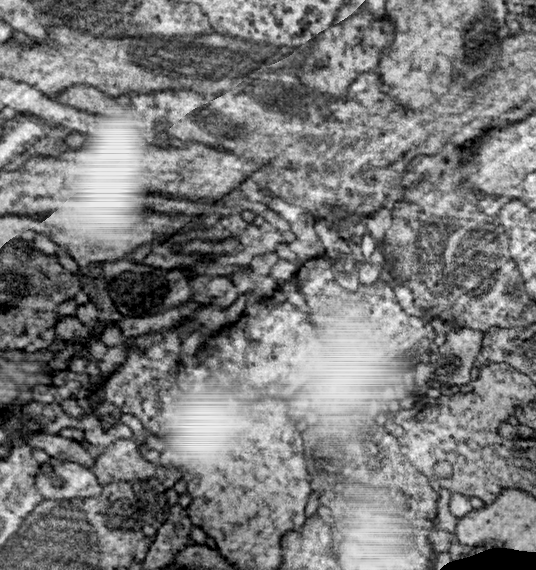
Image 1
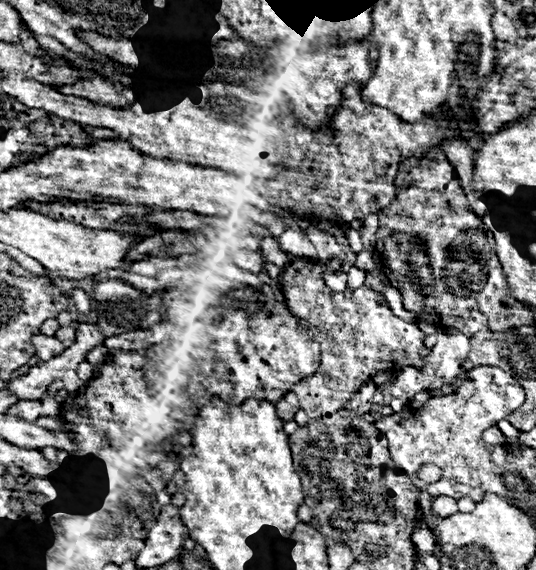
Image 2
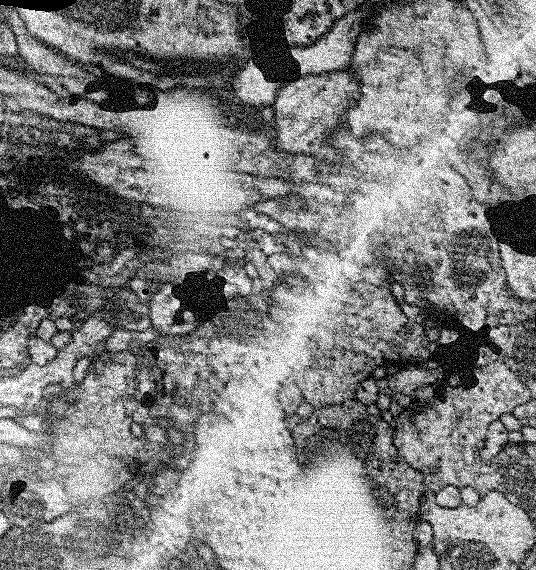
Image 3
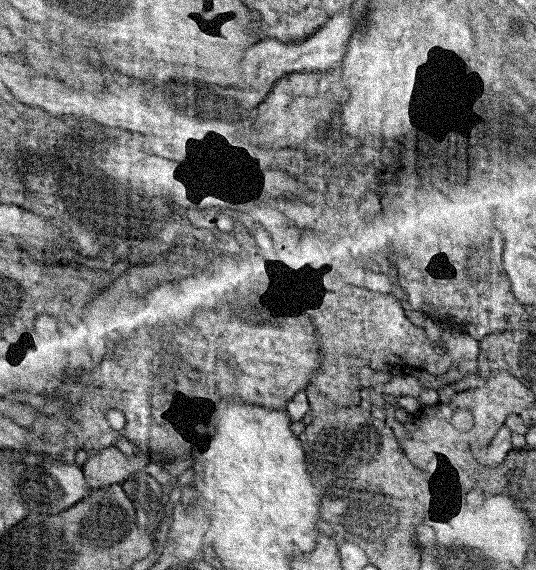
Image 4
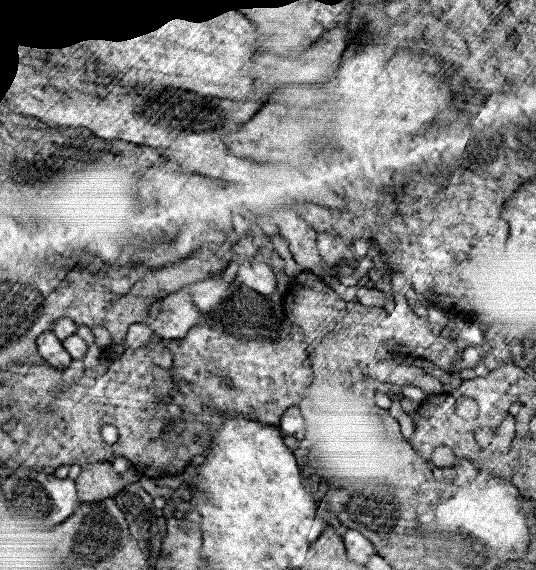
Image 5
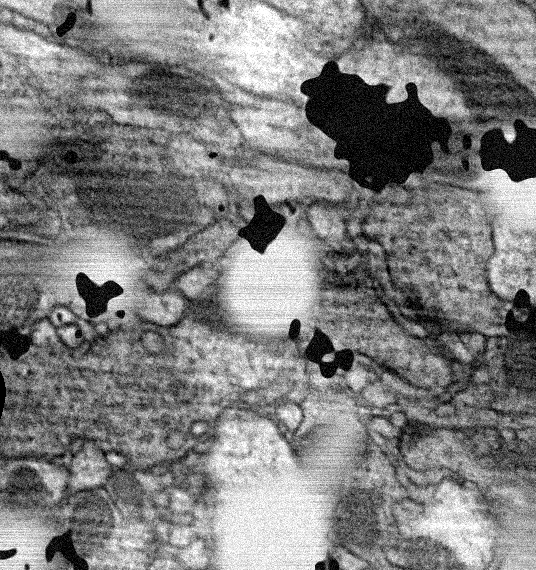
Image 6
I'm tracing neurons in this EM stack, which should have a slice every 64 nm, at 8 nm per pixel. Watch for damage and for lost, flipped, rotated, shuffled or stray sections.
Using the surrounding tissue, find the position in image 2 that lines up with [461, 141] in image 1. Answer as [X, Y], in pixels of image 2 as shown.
[449, 146]

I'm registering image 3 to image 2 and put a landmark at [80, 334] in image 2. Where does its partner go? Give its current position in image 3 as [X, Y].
[76, 337]

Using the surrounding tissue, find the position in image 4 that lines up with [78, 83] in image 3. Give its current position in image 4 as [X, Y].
[74, 77]

